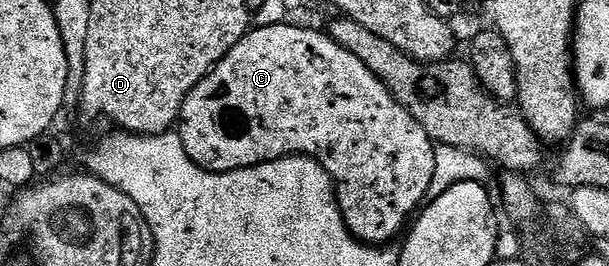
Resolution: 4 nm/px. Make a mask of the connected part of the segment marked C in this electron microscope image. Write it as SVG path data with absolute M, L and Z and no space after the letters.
M249 34L187 95L187 100L183 102L181 108L181 122L177 127L180 135L178 138L181 140L182 150L187 158L202 167L203 170L212 173L240 171L246 167L272 163L287 156L306 156L308 159L315 160L331 175L334 186L337 188L339 211L343 215L347 231L360 244L387 245L392 242L387 235L395 239L391 231L399 235L408 226L412 216L420 210L424 200L428 198L428 194L423 192L423 187L429 191L432 190L428 183L415 183L415 179L411 179L411 175L415 175L415 171L411 171L411 167L415 167L415 147L427 147L427 143L423 143L423 135L419 135L419 131L411 135L411 127L407 127L403 119L387 119L387 115L351 115L351 119L347 119L347 107L343 107L343 103L364 103L364 101L359 99L359 95L355 95L355 91L351 91L351 87L343 87L343 83L339 83L339 79L335 79L335 75L331 75L331 71L327 71L327 67L323 67L319 59L311 59L311 55L303 55L299 47L291 47L291 43L283 43L283 39L271 39L271 35L253 37Z

